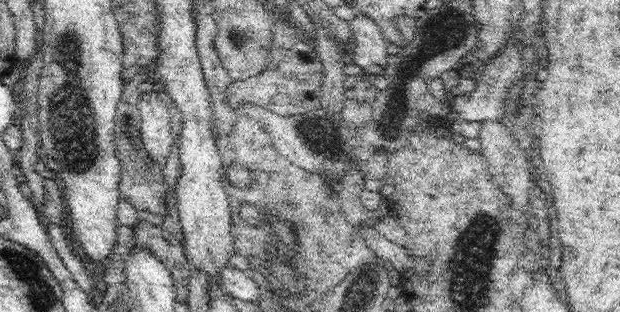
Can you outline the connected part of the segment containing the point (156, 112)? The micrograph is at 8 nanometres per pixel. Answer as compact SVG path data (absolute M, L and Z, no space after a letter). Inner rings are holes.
M156 91L139 101L140 139L146 157L159 167L165 166L172 149L170 116Z

